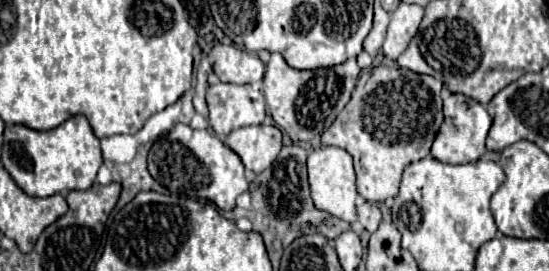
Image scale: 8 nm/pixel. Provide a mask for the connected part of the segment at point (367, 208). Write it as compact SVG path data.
M359 201L357 203L357 215L359 215L359 223L369 231L373 233L379 223L381 223L381 211L375 203L367 203L367 201Z

